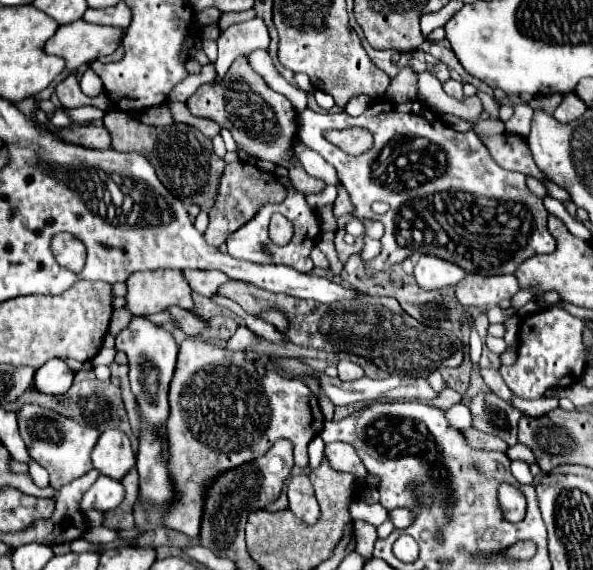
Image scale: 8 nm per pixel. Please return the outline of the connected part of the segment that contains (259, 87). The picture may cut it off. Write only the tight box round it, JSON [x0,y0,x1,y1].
[187,57,325,193]

